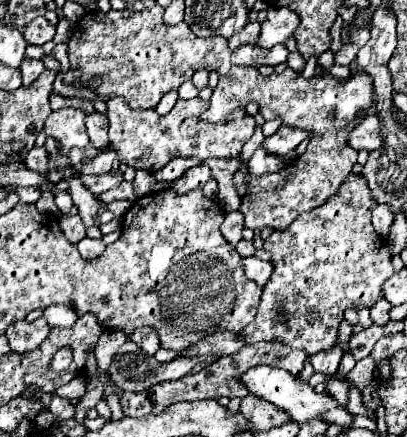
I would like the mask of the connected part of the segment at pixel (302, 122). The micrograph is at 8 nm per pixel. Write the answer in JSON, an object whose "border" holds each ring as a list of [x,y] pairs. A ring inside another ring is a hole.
{"border":[[[235,66],[229,74],[219,78],[219,84],[215,86],[209,102],[209,110],[203,112],[205,122],[219,122],[233,110],[245,108],[249,102],[257,102],[259,112],[265,120],[273,120],[279,116],[283,118],[285,126],[309,130],[311,134],[321,134],[327,130],[349,126],[357,118],[357,114],[365,114],[375,100],[371,76],[367,76],[365,72],[353,74],[347,80],[337,80],[329,74],[305,80],[291,68],[287,68],[283,74],[261,76],[257,68]]]}

